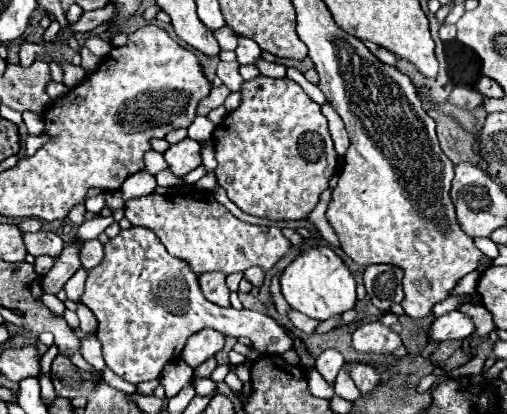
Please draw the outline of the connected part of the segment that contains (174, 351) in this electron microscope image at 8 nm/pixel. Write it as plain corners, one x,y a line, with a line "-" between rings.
140,226
122,230
104,244
104,260
88,270
80,302
98,318
96,336
102,344
106,366
132,384
158,378
164,364
180,356
188,336
204,328
214,328
234,338
246,336
264,354
280,356
294,348
288,332
270,316
254,310
234,310
232,306
222,308
206,300
192,268
172,256
152,230

